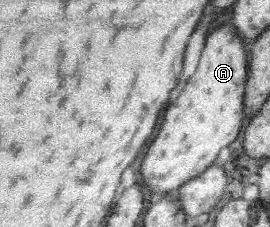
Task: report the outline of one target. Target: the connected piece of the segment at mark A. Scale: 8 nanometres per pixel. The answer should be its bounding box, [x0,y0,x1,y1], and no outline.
[139,25,247,193]

